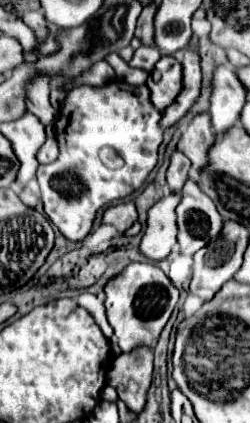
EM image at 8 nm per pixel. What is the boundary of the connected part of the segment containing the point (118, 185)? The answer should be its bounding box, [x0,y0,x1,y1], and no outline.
[36,81,162,241]

